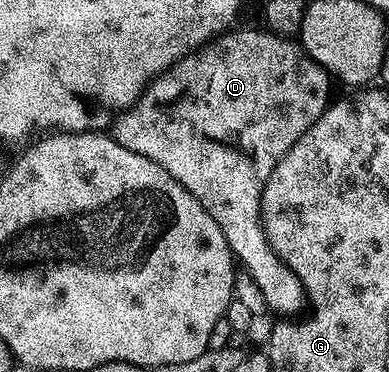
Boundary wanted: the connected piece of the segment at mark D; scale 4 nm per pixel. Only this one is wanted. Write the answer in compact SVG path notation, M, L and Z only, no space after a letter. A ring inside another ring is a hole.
M261 29L262 31L236 30L214 37L205 45L197 47L193 53L185 55L184 58L178 59L172 66L166 67L161 74L153 78L142 90L140 97L128 109L122 110L116 115L111 126L111 136L123 148L127 148L139 156L147 156L147 160L159 164L159 168L163 168L163 172L167 172L183 188L187 188L187 192L191 192L191 196L195 196L195 200L199 200L199 204L203 204L203 208L212 216L215 224L219 224L219 228L227 240L229 249L233 251L236 261L240 265L241 262L245 265L243 266L244 273L252 277L255 284L258 285L266 307L269 310L273 309L277 314L281 314L277 316L282 319L289 320L295 316L292 314L297 314L304 308L307 295L299 276L295 276L293 269L286 266L278 258L272 246L269 245L267 231L261 220L261 192L267 184L271 172L279 164L281 157L317 123L326 106L330 105L329 82L331 83L331 75L311 55L305 53L292 37L266 32L264 29Z

